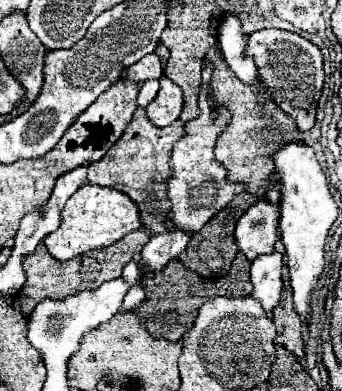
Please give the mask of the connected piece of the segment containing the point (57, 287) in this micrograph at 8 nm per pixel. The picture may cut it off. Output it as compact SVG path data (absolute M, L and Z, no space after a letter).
M135 230L131 232L129 236L117 240L115 244L107 246L107 248L101 248L101 250L93 250L93 252L85 252L73 260L67 260L67 262L59 262L55 260L45 244L41 242L37 246L35 252L31 252L29 256L25 256L23 260L23 268L25 268L25 274L27 274L27 282L23 284L23 288L19 290L17 298L21 302L21 312L25 316L31 314L31 310L37 306L37 302L41 298L63 298L63 296L69 296L69 294L77 294L81 290L93 290L93 288L99 288L105 280L115 280L121 276L121 270L127 262L133 260L133 254L135 252L141 252L141 248L145 246L145 242L149 240L149 232L145 230Z

